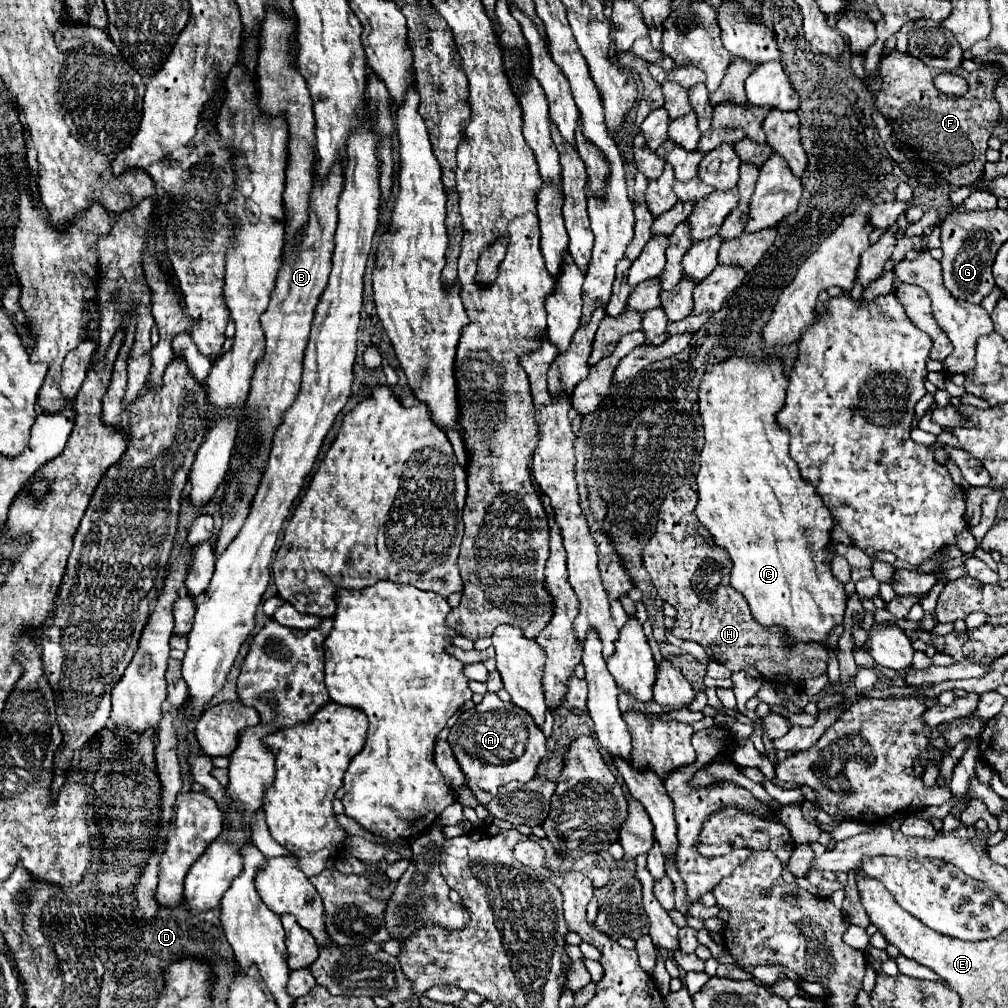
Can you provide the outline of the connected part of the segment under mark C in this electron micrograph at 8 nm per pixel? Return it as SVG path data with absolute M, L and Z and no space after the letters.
M729 357L707 369L699 387L705 445L697 473L697 517L711 531L715 543L729 553L733 561L731 587L745 597L753 619L761 627L779 627L785 633L783 643L787 647L799 641L825 645L827 633L843 621L847 591L831 571L835 557L831 545L831 513L789 457L789 431L777 425L777 413L785 403L785 389L787 377L783 375L783 363L779 359Z

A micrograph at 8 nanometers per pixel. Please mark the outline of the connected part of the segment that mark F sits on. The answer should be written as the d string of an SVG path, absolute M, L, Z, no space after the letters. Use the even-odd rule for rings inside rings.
M893 51L881 59L883 85L877 95L877 107L887 119L895 121L899 139L907 139L907 143L919 151L921 159L927 159L931 165L941 161L941 175L947 183L955 187L977 185L983 179L987 139L991 137L1001 113L993 95L1001 73L985 69L965 73L963 77L967 79L969 89L963 97L939 93L933 85L937 75L939 71L923 65L921 59ZM945 157L949 159L949 165L943 163Z

